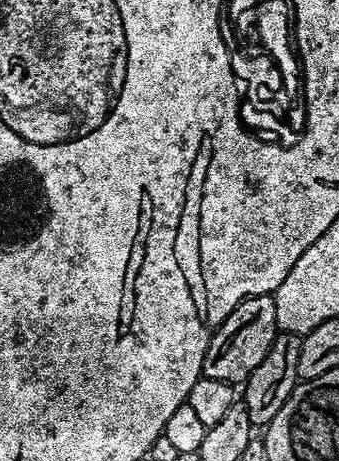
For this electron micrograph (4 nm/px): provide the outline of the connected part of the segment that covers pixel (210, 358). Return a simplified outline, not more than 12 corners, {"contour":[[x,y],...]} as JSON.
{"contour":[[273,297],[216,328],[202,377],[245,383],[280,331]]}

